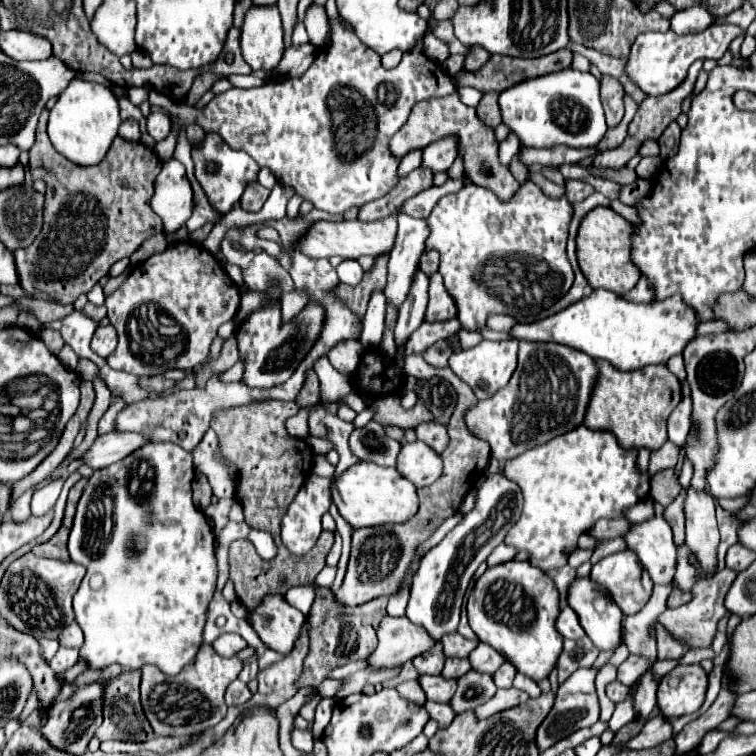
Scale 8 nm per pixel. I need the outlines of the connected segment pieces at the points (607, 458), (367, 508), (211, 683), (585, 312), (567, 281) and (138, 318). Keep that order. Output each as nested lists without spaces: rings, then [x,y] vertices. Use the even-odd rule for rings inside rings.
[[[577,426],[561,438],[553,438],[525,454],[505,462],[505,476],[523,490],[525,508],[519,522],[505,536],[505,544],[527,550],[527,562],[551,572],[567,564],[581,534],[601,518],[623,518],[625,510],[649,496],[649,474],[637,468],[637,450],[621,450],[609,430]]]
[[[357,462],[351,468],[347,468],[335,480],[335,488],[341,496],[341,504],[337,504],[337,508],[353,528],[401,524],[413,518],[413,514],[419,510],[419,498],[415,486],[395,468],[383,468],[373,462]]]
[[[201,644],[195,660],[177,676],[167,676],[157,666],[141,668],[141,704],[147,720],[157,736],[189,736],[215,726],[225,718],[225,688],[239,676],[243,662],[237,658],[221,658],[211,644]]]
[[[593,290],[591,296],[571,304],[569,308],[543,318],[539,322],[531,324],[517,324],[511,330],[511,336],[517,340],[531,340],[531,342],[557,342],[571,346],[575,350],[581,350],[593,358],[603,358],[611,362],[617,370],[637,370],[647,364],[665,364],[671,356],[681,354],[687,342],[693,340],[697,328],[697,316],[695,312],[685,306],[685,302],[675,294],[671,298],[659,300],[659,302],[647,302],[647,304],[633,304],[623,300],[621,296],[609,292],[609,290]]]
[[[469,182],[457,194],[443,196],[435,204],[431,214],[425,218],[429,222],[425,250],[437,250],[441,254],[439,274],[445,280],[445,290],[455,298],[461,328],[481,330],[493,314],[509,314],[517,320],[535,318],[569,292],[573,270],[567,260],[565,244],[571,214],[573,210],[565,196],[551,200],[533,182],[521,184],[521,190],[517,190],[509,202],[501,202],[489,188],[473,186]]]
[[[175,242],[161,254],[153,254],[149,260],[133,268],[131,276],[121,288],[107,296],[107,318],[117,330],[119,344],[107,358],[115,370],[125,370],[135,376],[157,376],[167,370],[193,370],[211,358],[211,342],[223,322],[235,318],[241,298],[241,288],[229,280],[225,268],[215,260],[211,252],[191,242]]]

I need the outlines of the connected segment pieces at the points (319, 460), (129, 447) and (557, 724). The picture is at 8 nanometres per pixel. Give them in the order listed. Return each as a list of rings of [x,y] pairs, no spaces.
[[[315,456],[315,466],[313,466],[313,472],[319,474],[319,476],[333,476],[333,470],[335,466],[331,462],[327,462],[325,456]]]
[[[109,432],[103,436],[97,436],[93,446],[81,456],[83,464],[89,468],[105,468],[113,462],[119,462],[133,450],[147,444],[147,440],[141,434],[129,434],[129,432]]]
[[[579,668],[575,670],[561,686],[555,698],[555,704],[551,708],[551,712],[547,714],[547,718],[543,720],[543,724],[537,730],[537,746],[539,750],[545,750],[549,746],[553,746],[555,742],[563,740],[565,736],[573,734],[575,730],[593,726],[599,720],[599,700],[597,700],[597,692],[595,692],[595,676],[597,676],[597,668]]]

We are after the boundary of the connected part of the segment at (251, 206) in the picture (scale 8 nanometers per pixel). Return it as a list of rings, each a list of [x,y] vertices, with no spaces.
[[[251,182],[241,196],[241,208],[247,212],[259,212],[267,198],[269,198],[269,190],[263,188],[259,182]]]

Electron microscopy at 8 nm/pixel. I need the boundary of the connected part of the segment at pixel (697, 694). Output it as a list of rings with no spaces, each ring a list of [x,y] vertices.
[[[699,664],[677,666],[657,690],[657,708],[665,718],[693,714],[701,708],[707,692],[707,672]]]

